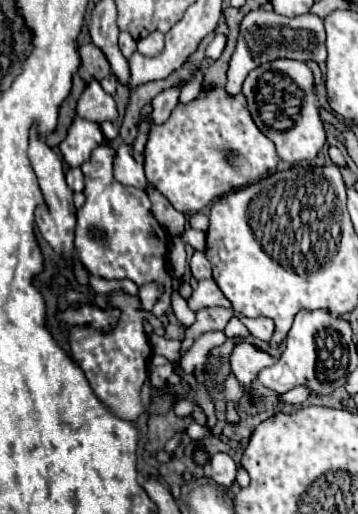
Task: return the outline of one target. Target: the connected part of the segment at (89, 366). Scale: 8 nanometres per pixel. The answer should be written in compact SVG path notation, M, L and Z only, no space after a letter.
M123 291L113 293L111 307L121 307L123 315L119 319L119 325L111 335L101 335L91 327L73 327L69 329L69 345L75 361L83 369L87 381L91 383L91 389L95 395L121 419L133 421L143 413L141 403L141 387L147 379L147 359L151 355L149 341L143 331L143 319L157 321L151 313L139 311L139 299L133 295L127 295Z

